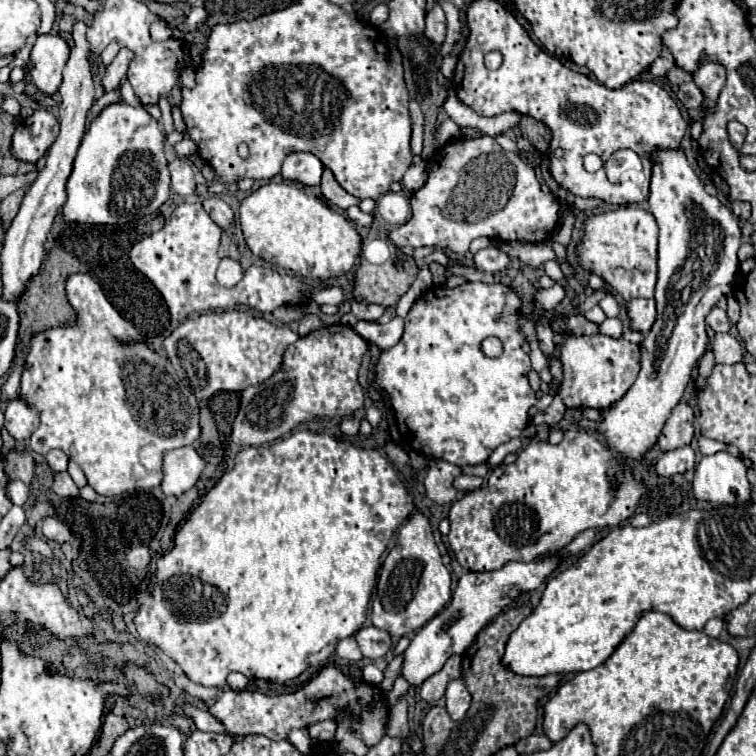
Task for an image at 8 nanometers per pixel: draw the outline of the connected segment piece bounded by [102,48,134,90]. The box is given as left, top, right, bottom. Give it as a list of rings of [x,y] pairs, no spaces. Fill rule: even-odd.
[[[122,48],[118,52],[114,62],[106,68],[106,76],[102,80],[104,90],[114,90],[120,84],[120,80],[126,76],[126,68],[128,68],[132,58],[134,58],[134,52],[130,52],[130,48]]]

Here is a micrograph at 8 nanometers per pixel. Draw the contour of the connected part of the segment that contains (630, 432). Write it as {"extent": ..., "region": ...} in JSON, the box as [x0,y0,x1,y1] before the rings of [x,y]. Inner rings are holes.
{"extent":[586,148,740,464],"region":[[[684,148],[652,152],[648,204],[660,228],[656,284],[658,316],[640,346],[642,368],[632,388],[616,404],[600,412],[600,422],[586,422],[588,428],[606,438],[620,464],[642,460],[658,442],[672,408],[680,402],[692,380],[692,368],[706,352],[706,316],[722,296],[734,290],[732,282],[740,266],[736,258],[740,248],[738,218],[722,206],[718,198],[706,194],[704,184],[686,160]]]}

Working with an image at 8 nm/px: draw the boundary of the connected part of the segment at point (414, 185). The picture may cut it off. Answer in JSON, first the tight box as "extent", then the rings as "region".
{"extent":[402,162,428,192],"region":[[[420,162],[418,166],[410,166],[402,178],[402,186],[408,190],[408,192],[416,192],[418,188],[422,188],[422,184],[426,182],[428,178],[428,172],[426,172],[426,164]]]}

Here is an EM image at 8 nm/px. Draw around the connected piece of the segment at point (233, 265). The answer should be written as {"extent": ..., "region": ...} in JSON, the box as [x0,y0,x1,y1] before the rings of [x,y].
{"extent":[216,258,244,288],"region":[[[222,258],[220,266],[218,266],[218,274],[216,274],[216,278],[222,286],[232,288],[234,284],[238,284],[242,280],[242,276],[244,276],[244,270],[242,270],[240,262],[230,260],[230,258]]]}

